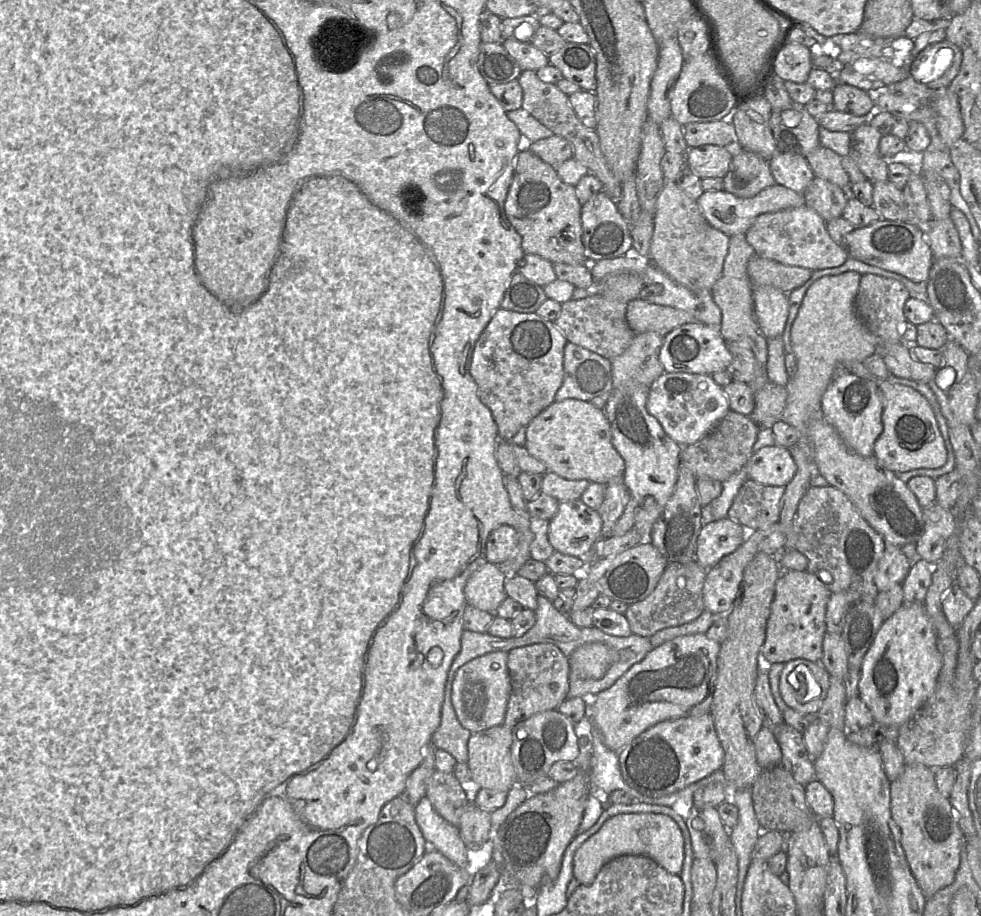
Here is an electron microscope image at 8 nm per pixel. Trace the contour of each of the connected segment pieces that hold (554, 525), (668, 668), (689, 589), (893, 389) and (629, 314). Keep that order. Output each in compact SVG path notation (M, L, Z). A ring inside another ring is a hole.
M580 499L562 501L549 521L548 539L556 552L589 558L602 538L602 525L598 511Z
M705 634L680 636L654 647L640 662L634 664L610 688L589 701L589 719L601 733L605 745L619 753L642 732L658 722L710 712L717 677L720 644Z
M696 560L666 565L655 589L645 599L628 606L625 616L632 634L650 638L656 632L689 623L703 612L703 585L707 570Z
M850 361L851 365L841 365L850 373L866 379L872 379L883 399L883 429L874 444L873 456L887 469L893 472L906 472L914 469L935 469L945 465L947 450L940 433L933 409L926 398L915 389L879 379L862 365Z
M635 299L627 303L626 320L634 334L656 332L662 336L687 323L700 323L690 313Z

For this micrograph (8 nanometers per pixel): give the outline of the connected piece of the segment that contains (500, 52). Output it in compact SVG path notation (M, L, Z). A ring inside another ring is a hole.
M482 42L479 47L478 68L490 84L502 84L517 79L521 68L501 42Z

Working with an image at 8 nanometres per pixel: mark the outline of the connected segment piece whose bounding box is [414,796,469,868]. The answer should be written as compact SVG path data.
M424 796L414 807L415 820L430 848L433 848L461 868L469 862L469 852L460 830L437 813L431 801Z

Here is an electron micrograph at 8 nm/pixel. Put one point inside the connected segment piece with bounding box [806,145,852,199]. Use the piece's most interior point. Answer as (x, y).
(826, 164)

